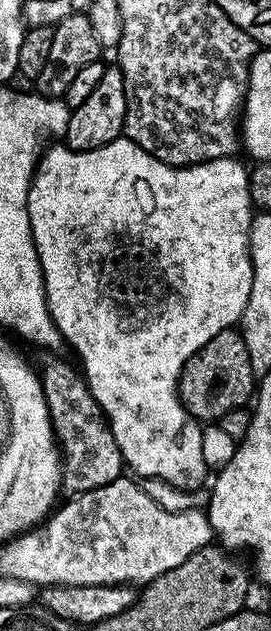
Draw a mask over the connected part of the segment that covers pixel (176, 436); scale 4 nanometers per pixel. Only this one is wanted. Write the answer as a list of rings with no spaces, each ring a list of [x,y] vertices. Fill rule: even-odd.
[[[126,136],[92,150],[70,150],[65,144],[51,144],[42,151],[37,169],[27,193],[27,211],[31,235],[37,248],[39,263],[43,269],[43,283],[47,293],[47,307],[61,332],[64,343],[75,349],[79,357],[82,377],[91,389],[103,414],[111,423],[113,440],[121,452],[124,463],[139,473],[140,479],[157,478],[178,488],[198,488],[203,477],[209,474],[205,456],[201,453],[203,426],[183,406],[178,396],[179,377],[187,357],[201,349],[212,334],[232,329],[242,319],[245,304],[249,304],[249,292],[253,288],[253,264],[251,263],[251,220],[253,207],[249,196],[249,170],[238,162],[238,157],[214,158],[195,166],[170,166],[154,158]]]

